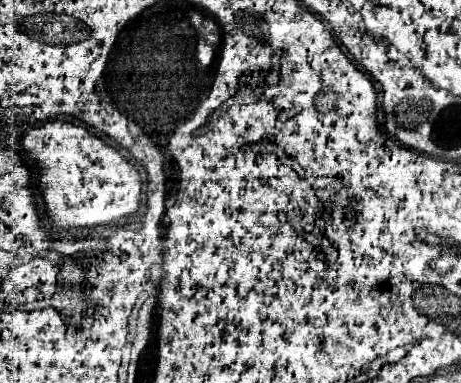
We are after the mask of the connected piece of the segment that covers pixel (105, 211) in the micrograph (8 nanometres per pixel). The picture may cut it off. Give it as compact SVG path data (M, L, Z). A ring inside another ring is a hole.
M49 121L43 127L27 131L19 145L39 163L39 187L57 229L95 227L137 211L141 199L139 171L85 127Z

